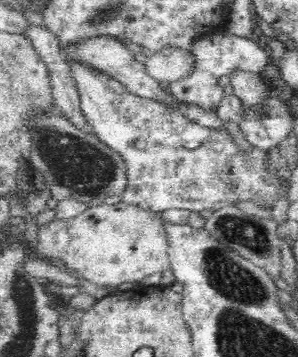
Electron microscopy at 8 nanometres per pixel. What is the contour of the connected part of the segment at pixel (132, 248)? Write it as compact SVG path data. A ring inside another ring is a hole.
M120 200L119 203L109 205L102 203L96 207L86 208L82 213L71 219L56 219L40 226L37 231L37 253L45 259L57 257L65 265L80 273L91 283L102 287L118 287L123 283L138 285L146 276L161 273L169 268L168 233L164 227L162 214Z

